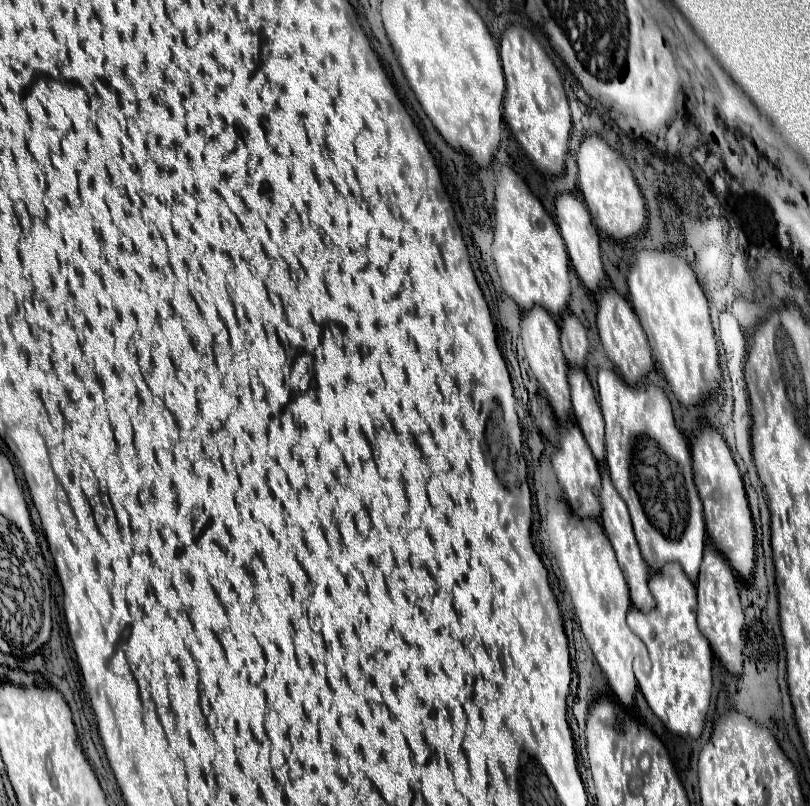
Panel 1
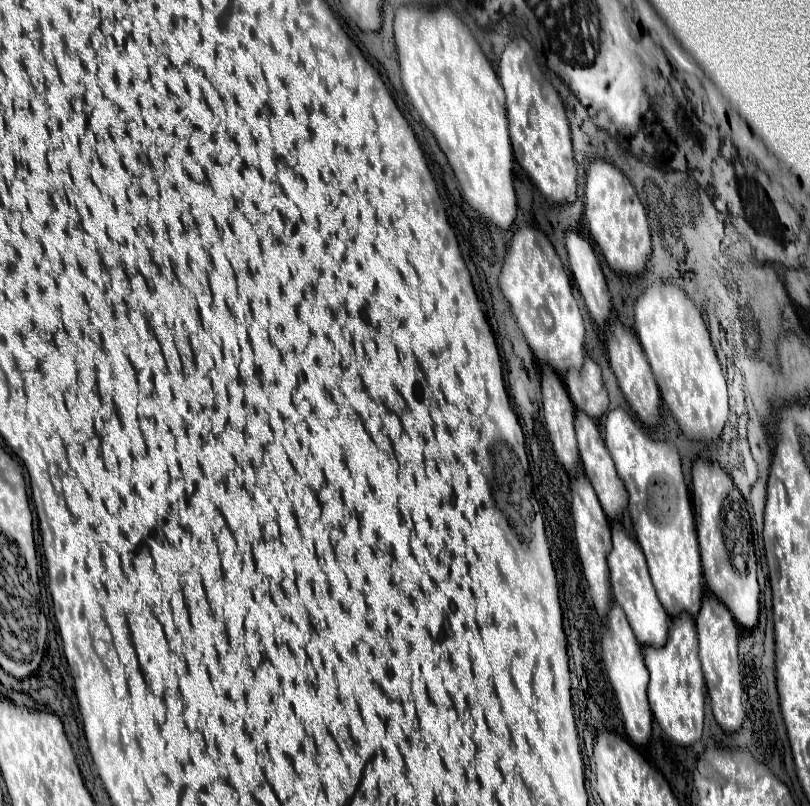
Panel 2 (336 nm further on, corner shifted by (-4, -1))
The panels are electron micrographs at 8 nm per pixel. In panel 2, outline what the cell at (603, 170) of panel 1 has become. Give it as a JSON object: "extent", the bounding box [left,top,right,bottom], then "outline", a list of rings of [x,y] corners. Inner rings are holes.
{"extent":[584,159,652,275],"outline":[[[604,159],[590,161],[588,173],[586,173],[584,205],[586,205],[584,217],[588,221],[590,235],[598,243],[612,271],[628,273],[628,275],[642,273],[646,269],[646,261],[652,251],[650,227],[648,227],[646,209],[640,203],[630,179],[618,167],[614,167]]]}

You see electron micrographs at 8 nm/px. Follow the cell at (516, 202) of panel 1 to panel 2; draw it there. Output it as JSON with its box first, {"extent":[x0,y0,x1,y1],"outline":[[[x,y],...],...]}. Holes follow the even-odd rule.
{"extent":[498,225,586,371],"outline":[[[528,225],[526,229],[514,233],[498,283],[536,359],[556,371],[580,369],[586,355],[584,321],[572,295],[570,277],[566,275],[554,245],[538,227]]]}

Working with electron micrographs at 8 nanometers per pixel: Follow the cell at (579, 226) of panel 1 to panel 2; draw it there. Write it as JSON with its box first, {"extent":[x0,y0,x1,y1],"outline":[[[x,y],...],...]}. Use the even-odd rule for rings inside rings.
{"extent":[566,229,612,325],"outline":[[[576,229],[568,231],[566,249],[568,249],[574,281],[584,297],[588,313],[598,325],[604,325],[610,315],[612,303],[610,303],[608,285],[606,285],[604,273],[600,269],[596,251],[594,251],[592,243]]]}

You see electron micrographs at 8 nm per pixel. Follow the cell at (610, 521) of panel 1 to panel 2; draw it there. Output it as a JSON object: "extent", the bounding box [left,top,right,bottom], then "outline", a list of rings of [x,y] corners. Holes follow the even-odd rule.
{"extent":[608,521,670,645],"outline":[[[612,521],[612,549],[608,553],[608,567],[610,567],[610,581],[612,581],[612,593],[614,599],[622,605],[634,633],[640,645],[664,645],[668,637],[668,623],[670,617],[660,605],[656,591],[650,581],[650,573],[644,561],[644,553],[640,553],[640,545],[636,539],[632,539],[620,521]]]}

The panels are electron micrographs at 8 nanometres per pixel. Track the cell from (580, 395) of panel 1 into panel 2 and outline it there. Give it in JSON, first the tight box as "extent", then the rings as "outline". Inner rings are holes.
{"extent":[576,413,628,519],"outline":[[[576,413],[576,437],[578,437],[578,449],[580,449],[580,459],[582,459],[582,465],[584,465],[584,473],[586,477],[590,479],[600,503],[602,503],[602,509],[604,513],[610,517],[610,519],[616,519],[622,515],[622,511],[626,509],[628,505],[628,495],[626,495],[626,489],[616,473],[616,467],[614,467],[614,461],[604,445],[604,439],[600,437],[600,431],[598,431],[598,425],[596,421],[592,421],[592,417],[588,417],[586,413]]]}

